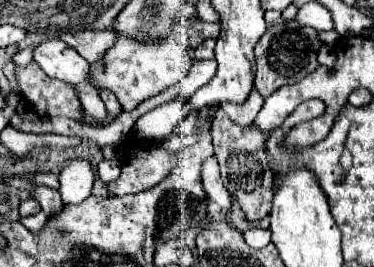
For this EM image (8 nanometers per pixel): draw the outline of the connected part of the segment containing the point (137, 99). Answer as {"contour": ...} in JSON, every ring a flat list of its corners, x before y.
{"contour":[[175,25,173,33,159,43,139,43,129,37,119,37,115,45,107,49,105,55,89,67,87,79,97,91,109,89,121,103,123,111,133,111,139,103,159,95,163,89,179,83,187,75,191,67,189,53,191,49,187,47,187,33,181,25]]}

